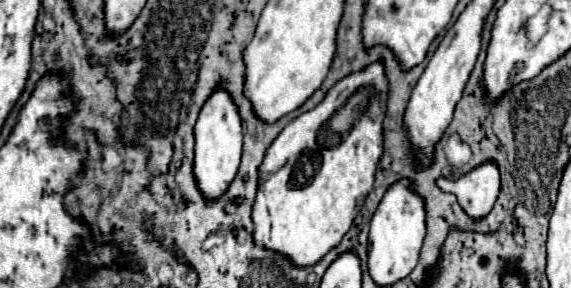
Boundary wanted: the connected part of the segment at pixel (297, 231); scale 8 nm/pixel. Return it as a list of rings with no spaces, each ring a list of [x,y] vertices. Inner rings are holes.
[[[375,62],[361,72],[349,74],[339,80],[313,110],[289,122],[275,142],[267,148],[259,166],[259,188],[253,202],[253,240],[259,248],[287,256],[293,266],[313,266],[321,256],[333,250],[349,232],[353,218],[363,206],[369,190],[373,188],[377,162],[383,152],[383,116],[379,106],[387,96],[385,66]]]

